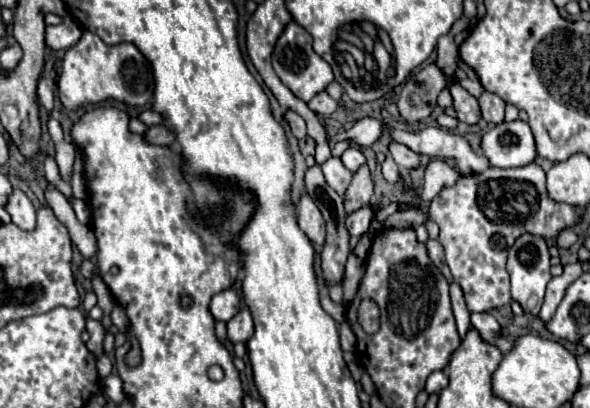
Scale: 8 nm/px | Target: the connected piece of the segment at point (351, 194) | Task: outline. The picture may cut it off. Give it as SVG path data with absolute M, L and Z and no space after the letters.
M362 166L362 168L354 174L352 184L348 186L348 190L346 190L346 194L344 194L346 214L352 214L352 212L356 212L356 210L368 206L372 196L374 196L372 176L370 176L368 166Z

